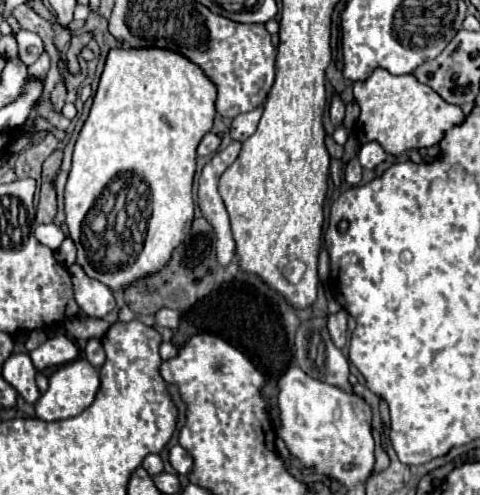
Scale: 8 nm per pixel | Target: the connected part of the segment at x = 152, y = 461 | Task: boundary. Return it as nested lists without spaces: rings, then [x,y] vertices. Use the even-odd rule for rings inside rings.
[[[146,455],[144,461],[142,461],[142,467],[154,477],[154,475],[158,475],[162,471],[162,459],[158,455]]]

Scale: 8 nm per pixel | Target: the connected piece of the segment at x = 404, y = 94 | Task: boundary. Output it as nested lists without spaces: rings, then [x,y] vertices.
[[[378,67],[366,81],[354,83],[354,99],[360,105],[360,117],[356,123],[356,135],[362,143],[378,141],[388,153],[400,155],[414,147],[436,145],[446,129],[464,121],[464,113],[458,105],[446,103],[434,89],[420,83],[414,75],[392,75]]]

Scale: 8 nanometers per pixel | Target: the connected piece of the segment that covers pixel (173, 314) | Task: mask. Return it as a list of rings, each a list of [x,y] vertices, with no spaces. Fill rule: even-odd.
[[[160,309],[154,317],[156,317],[158,327],[170,327],[170,329],[176,329],[180,321],[180,313],[174,309]]]

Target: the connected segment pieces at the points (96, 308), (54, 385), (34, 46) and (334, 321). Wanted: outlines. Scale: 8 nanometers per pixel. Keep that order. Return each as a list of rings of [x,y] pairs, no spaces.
[[[74,263],[74,265],[68,267],[68,271],[70,271],[72,283],[74,283],[76,303],[78,303],[78,307],[80,307],[86,315],[100,319],[100,317],[108,315],[108,313],[116,307],[114,291],[112,291],[108,285],[92,279],[92,277],[88,277],[88,275],[84,273],[82,265]]]
[[[76,359],[72,363],[66,363],[50,377],[48,391],[36,401],[36,405],[34,405],[36,415],[42,421],[58,421],[58,419],[76,417],[86,407],[90,407],[98,389],[100,389],[100,375],[98,375],[98,369],[94,365],[90,365],[86,359]]]
[[[20,31],[16,35],[16,41],[18,41],[18,57],[22,59],[24,65],[32,65],[44,51],[42,39],[32,31]]]
[[[340,309],[338,313],[334,313],[334,315],[328,317],[328,331],[330,331],[330,337],[332,337],[332,341],[334,341],[334,345],[338,349],[342,349],[344,343],[346,343],[346,339],[348,339],[346,319],[348,319],[348,313],[344,309]]]

